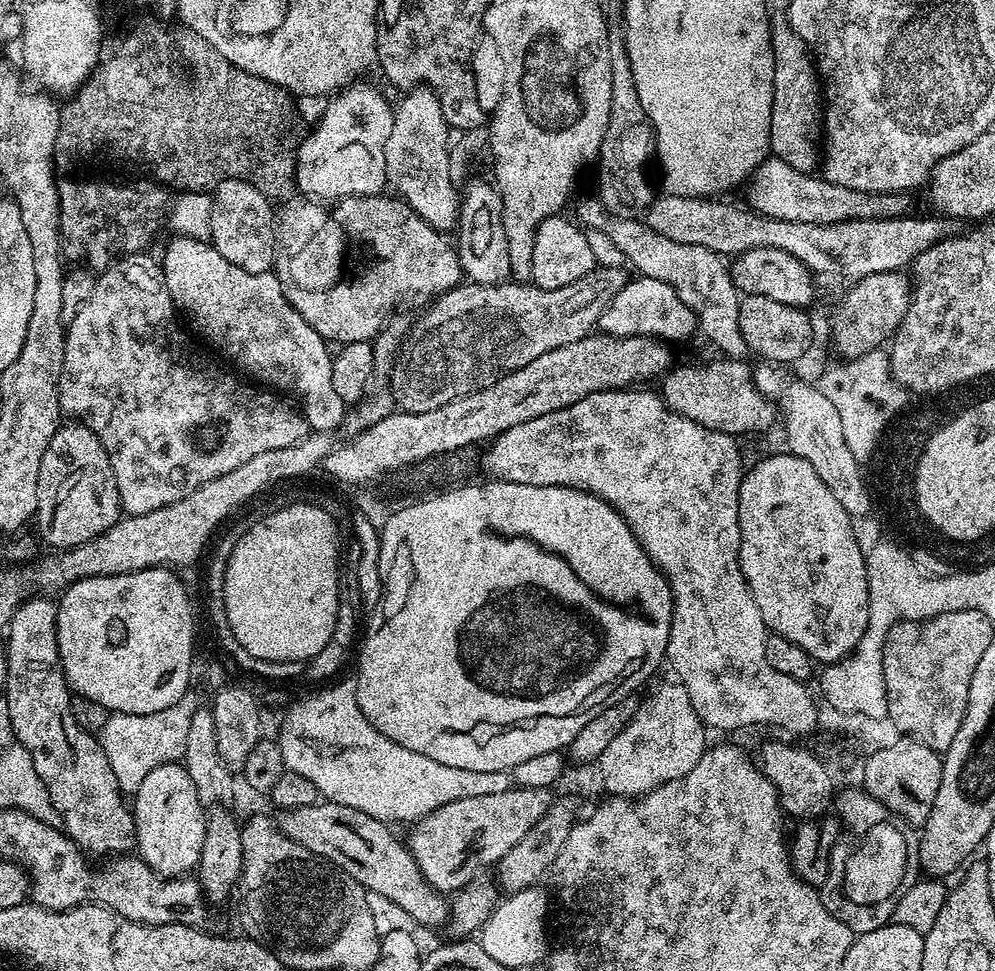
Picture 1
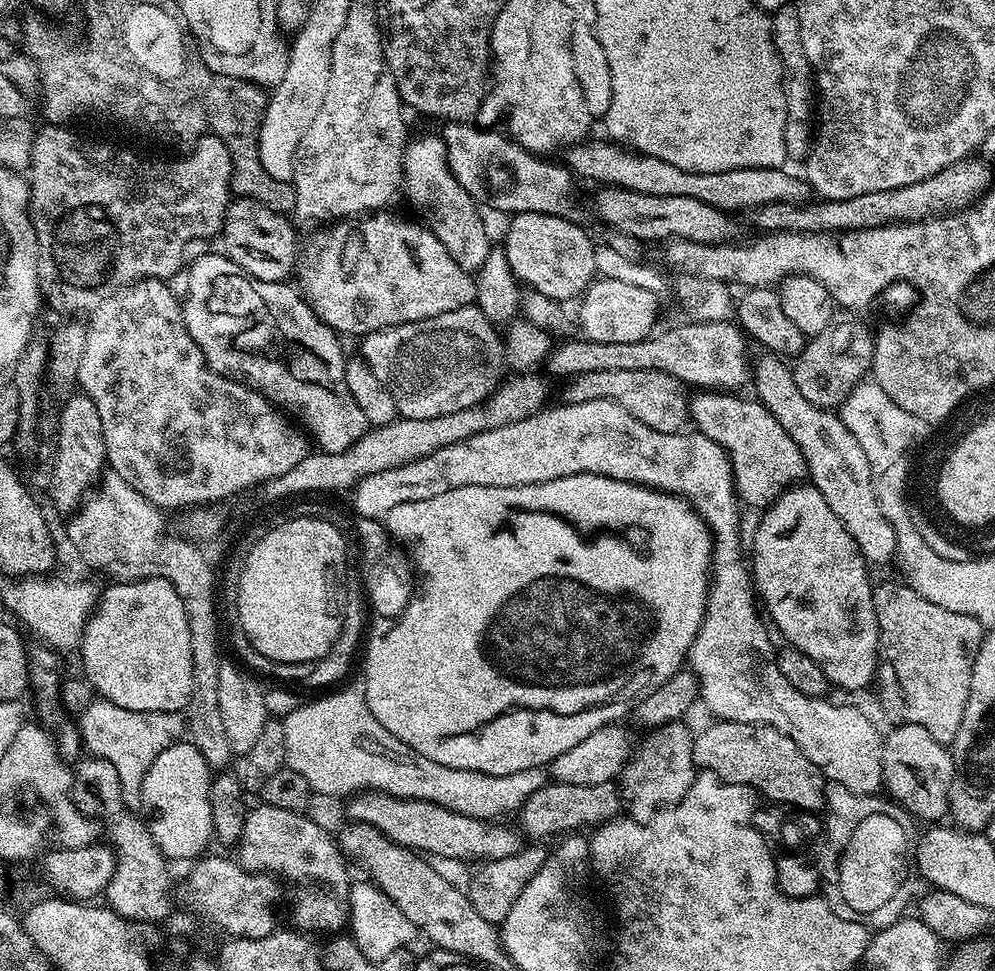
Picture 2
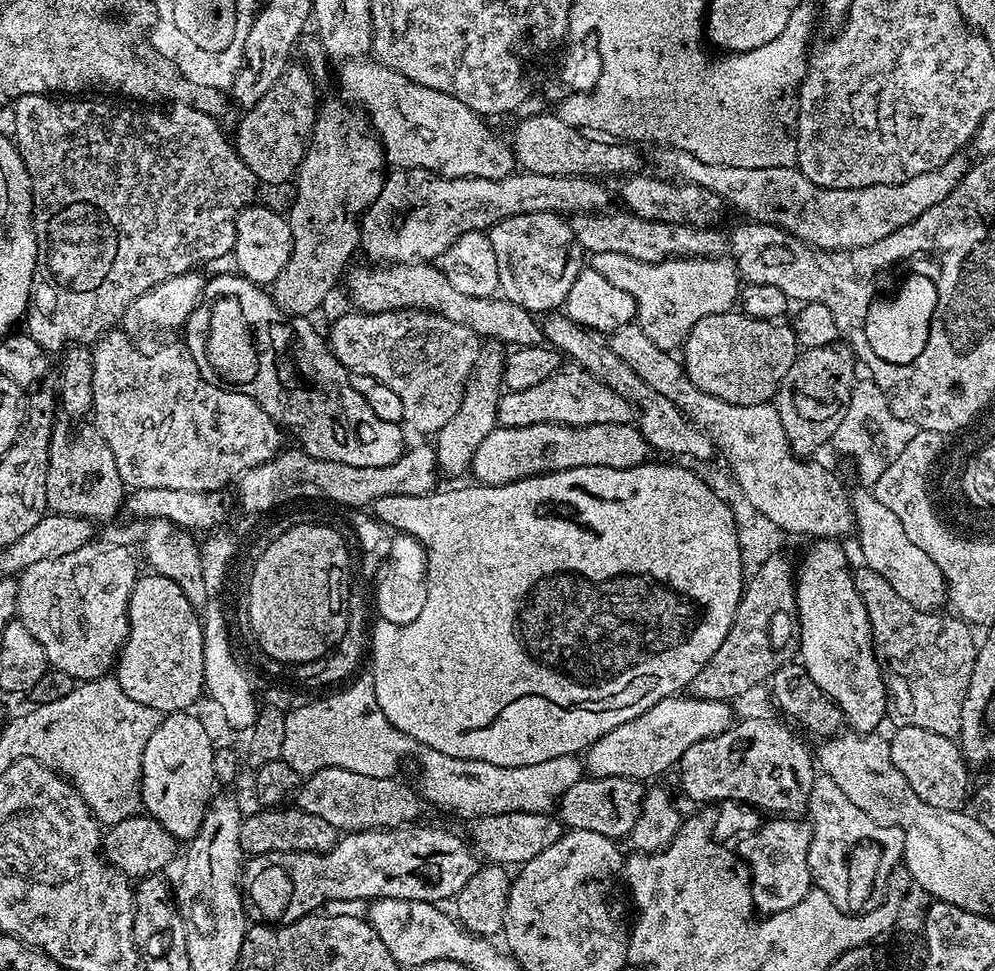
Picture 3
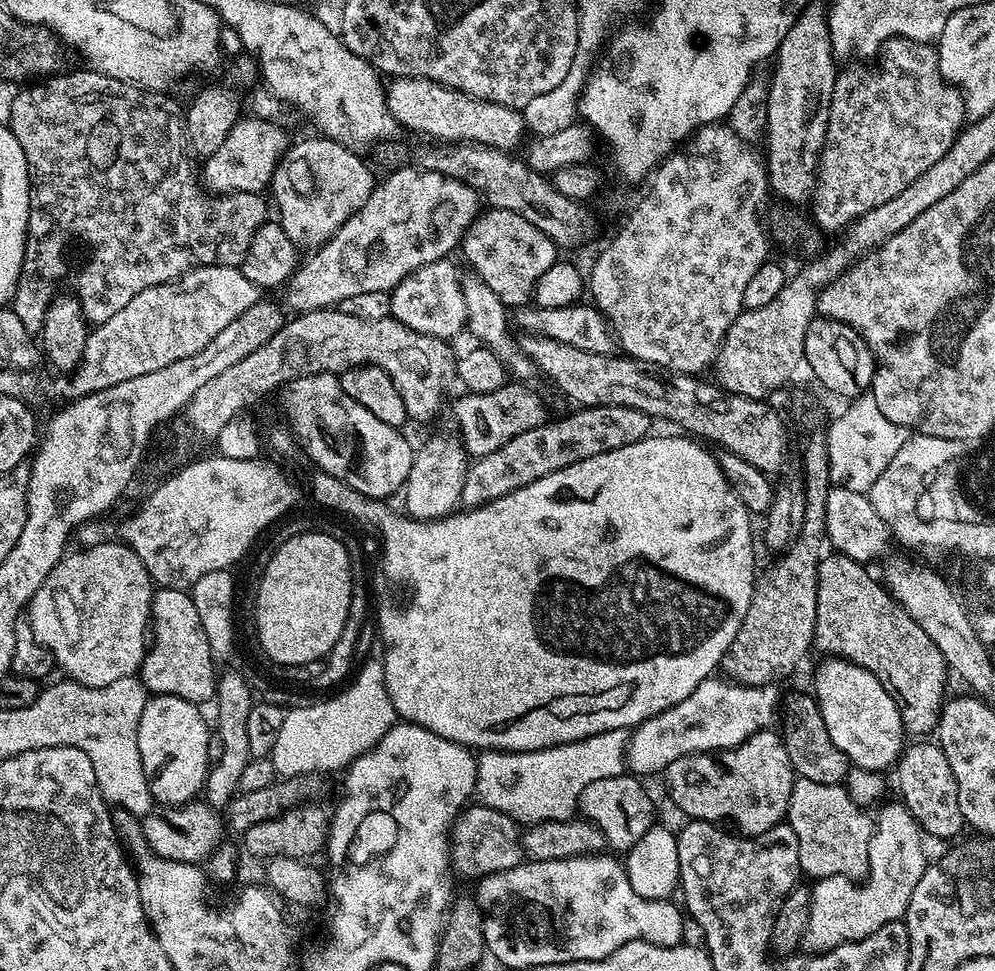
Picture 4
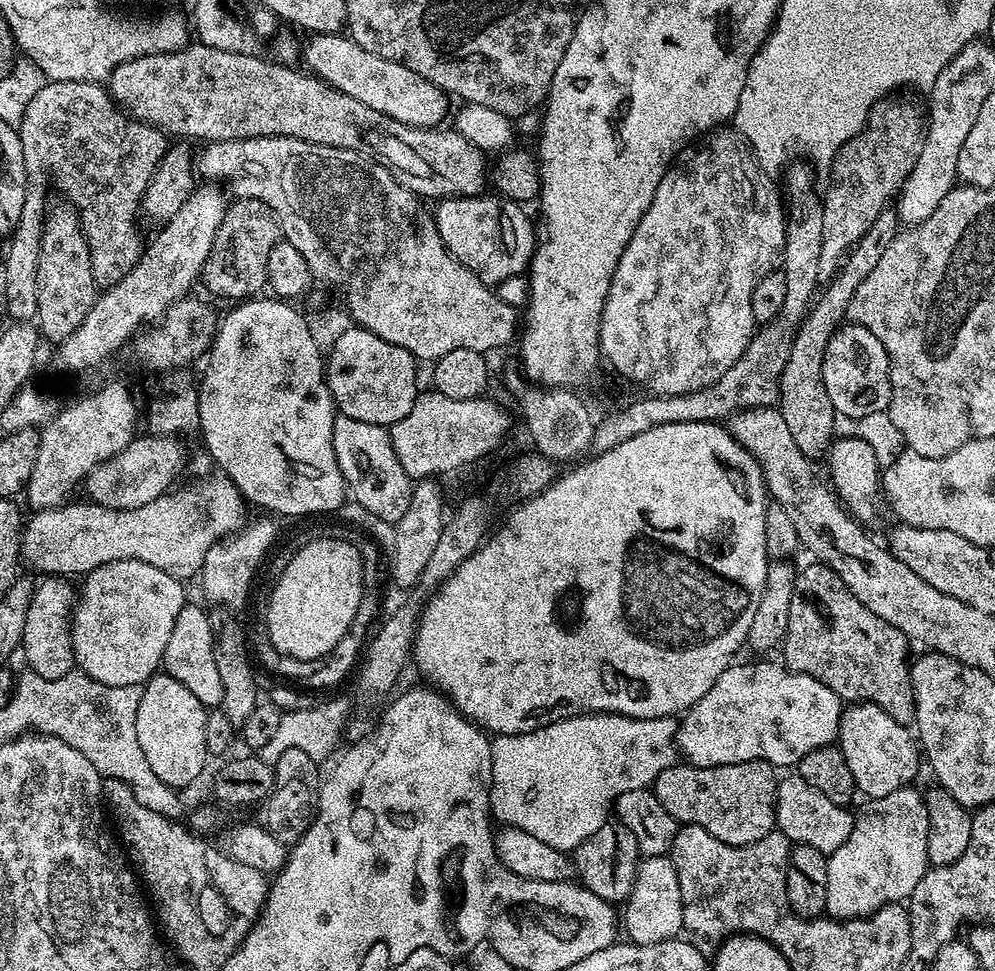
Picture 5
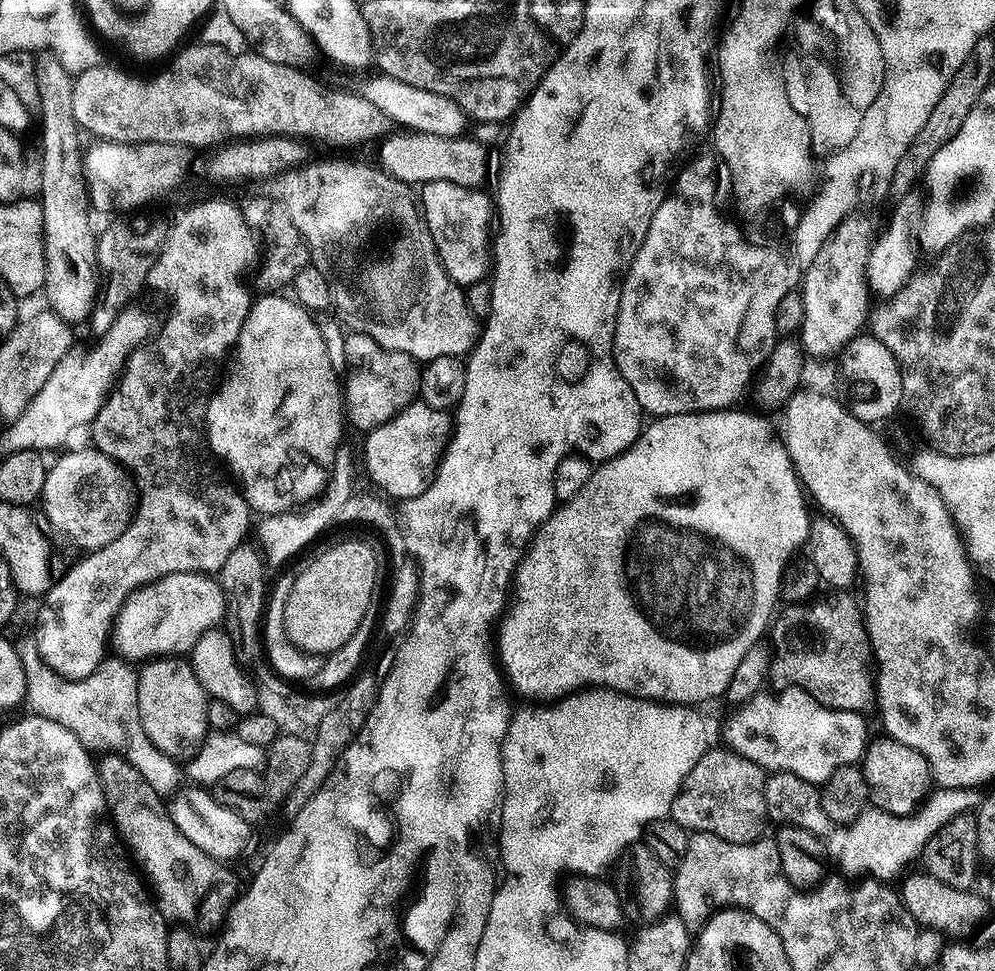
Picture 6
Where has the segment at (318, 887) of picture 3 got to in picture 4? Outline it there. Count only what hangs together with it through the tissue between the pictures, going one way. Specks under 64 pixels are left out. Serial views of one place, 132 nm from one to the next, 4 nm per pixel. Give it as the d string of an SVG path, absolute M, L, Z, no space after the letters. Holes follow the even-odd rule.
M476 802L465 807L464 811L457 816L456 821L452 823L450 868L457 877L483 878L490 874L508 872L511 868L517 868L524 859L521 825L511 820L506 814Z

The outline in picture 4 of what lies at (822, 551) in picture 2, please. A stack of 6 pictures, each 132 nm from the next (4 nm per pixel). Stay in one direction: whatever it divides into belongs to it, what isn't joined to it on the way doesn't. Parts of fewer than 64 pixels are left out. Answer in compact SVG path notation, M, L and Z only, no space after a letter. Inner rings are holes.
M839 658L821 661L816 672L814 695L822 722L826 722L826 731L830 733L830 742L846 754L852 768L887 773L887 768L889 771L895 765L906 747L904 723L894 698L870 670Z

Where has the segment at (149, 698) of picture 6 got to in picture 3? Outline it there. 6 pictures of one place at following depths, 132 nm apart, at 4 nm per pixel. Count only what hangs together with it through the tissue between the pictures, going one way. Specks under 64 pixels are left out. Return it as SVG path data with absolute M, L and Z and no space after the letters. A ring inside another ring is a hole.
M191 711L170 712L165 715L158 730L150 734L150 742L146 742L146 750L142 754L142 770L140 771L140 802L143 811L153 816L177 842L187 842L194 834L198 834L198 826L202 826L202 818L206 814L208 804L214 795L218 781L214 774L214 754L216 748L212 744L212 736L204 729L204 724Z

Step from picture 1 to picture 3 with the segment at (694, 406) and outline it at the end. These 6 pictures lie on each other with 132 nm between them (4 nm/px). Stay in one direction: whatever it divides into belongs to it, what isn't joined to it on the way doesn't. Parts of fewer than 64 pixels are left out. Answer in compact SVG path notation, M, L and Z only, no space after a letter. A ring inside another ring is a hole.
M572 366L569 372L561 370L542 378L526 390L505 391L498 402L496 422L502 428L538 426L539 424L570 424L577 428L587 424L629 423L629 402L615 393L610 386L596 380L580 367Z

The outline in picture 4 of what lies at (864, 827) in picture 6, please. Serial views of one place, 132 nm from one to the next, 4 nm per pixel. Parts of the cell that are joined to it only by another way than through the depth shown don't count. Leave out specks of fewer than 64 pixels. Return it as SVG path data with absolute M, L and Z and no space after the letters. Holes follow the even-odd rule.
M903 802L888 803L881 803L880 813L874 816L868 867L863 879L857 882L846 876L831 876L811 885L810 922L803 943L809 953L828 954L855 945L852 944L855 940L862 942L882 930L882 926L901 919L908 909L910 894L914 894L914 886L918 886L918 878L922 878L930 860L924 857L924 844L920 841L922 829L910 810Z

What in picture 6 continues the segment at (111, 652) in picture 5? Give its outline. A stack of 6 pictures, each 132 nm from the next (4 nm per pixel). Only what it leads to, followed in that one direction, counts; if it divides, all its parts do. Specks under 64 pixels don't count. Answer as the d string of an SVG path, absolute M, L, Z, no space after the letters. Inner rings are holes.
M179 572L163 576L150 584L136 588L124 599L115 623L110 631L111 647L116 647L115 655L128 662L147 662L153 658L168 658L173 654L188 654L194 642L206 630L217 627L224 616L224 592L211 575L198 572Z

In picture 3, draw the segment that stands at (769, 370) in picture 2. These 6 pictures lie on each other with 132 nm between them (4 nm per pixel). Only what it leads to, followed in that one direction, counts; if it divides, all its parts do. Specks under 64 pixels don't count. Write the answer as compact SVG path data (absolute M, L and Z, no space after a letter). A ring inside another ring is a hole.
M860 486L857 489L857 492L851 493L850 499L854 537L856 536L856 544L860 547L860 556L864 559L861 560L863 567L874 570L874 574L886 578L886 582L894 588L894 594L898 594L898 598L902 598L902 602L908 602L910 606L923 612L935 612L943 609L946 604L946 589L942 572L938 570L934 560L926 554L926 550L918 550L918 546L914 546L914 542L910 542L910 537L907 536L906 530L902 530L902 522L898 522L898 514L894 514L894 510L890 510L888 506L882 506L882 502L878 502L878 498L874 498L867 487Z

